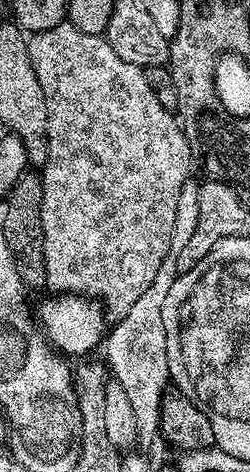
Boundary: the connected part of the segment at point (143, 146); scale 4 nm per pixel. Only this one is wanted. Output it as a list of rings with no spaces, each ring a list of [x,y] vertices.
[[[63,23],[48,31],[33,34],[28,40],[27,47],[32,67],[35,68],[36,77],[47,101],[48,157],[46,165],[40,169],[44,187],[40,219],[44,235],[45,288],[54,295],[76,293],[79,297],[91,298],[104,306],[104,312],[111,322],[116,322],[124,319],[124,315],[128,315],[128,310],[136,304],[136,299],[140,299],[140,295],[144,295],[144,291],[152,287],[152,279],[156,279],[156,271],[160,271],[160,263],[164,263],[164,255],[168,255],[168,247],[172,243],[172,227],[176,227],[176,202],[180,200],[180,191],[184,183],[192,177],[190,144],[177,116],[171,110],[169,113],[162,106],[161,99],[154,94],[154,89],[146,78],[147,70],[120,59],[105,36],[84,35],[84,31],[80,31],[76,26]]]

